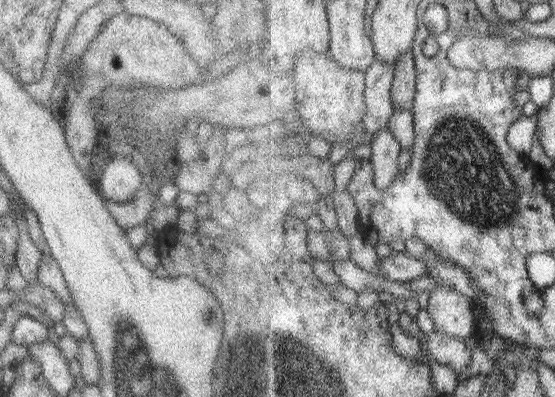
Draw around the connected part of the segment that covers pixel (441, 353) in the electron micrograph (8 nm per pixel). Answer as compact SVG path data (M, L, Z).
M437 330L423 339L427 341L428 359L451 367L457 376L473 362L473 351L466 339L458 339Z

